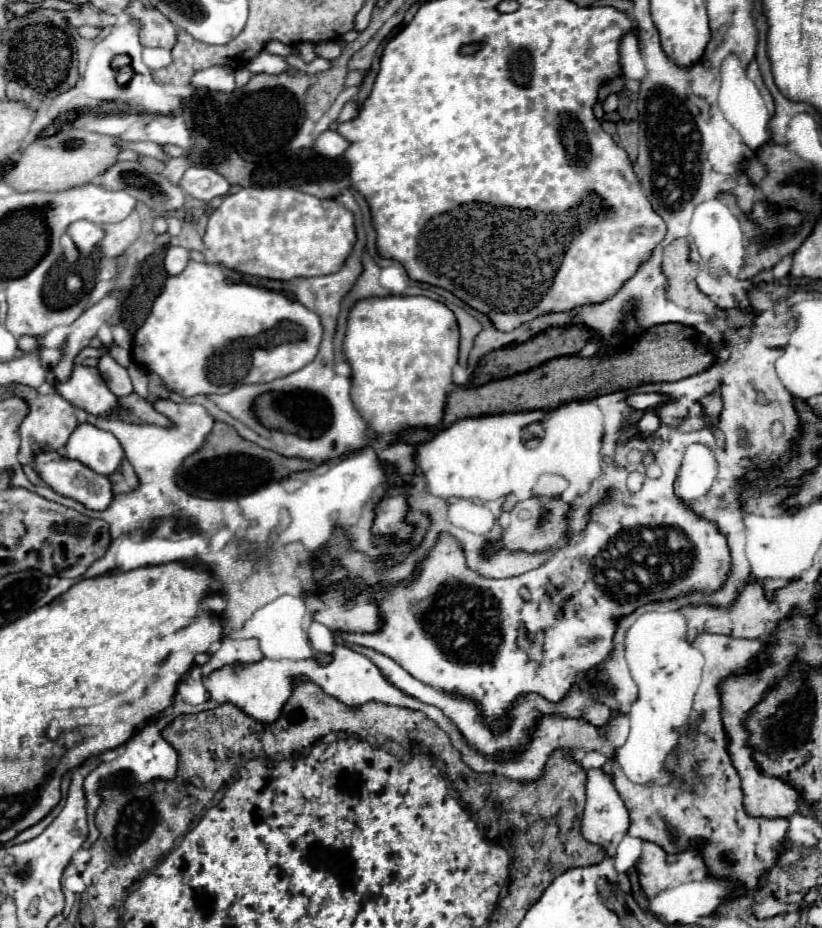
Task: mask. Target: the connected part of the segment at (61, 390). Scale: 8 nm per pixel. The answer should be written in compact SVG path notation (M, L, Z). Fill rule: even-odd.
M75 364L67 380L55 380L53 388L73 406L83 408L89 414L107 414L109 410L117 412L117 398L109 392L97 368Z

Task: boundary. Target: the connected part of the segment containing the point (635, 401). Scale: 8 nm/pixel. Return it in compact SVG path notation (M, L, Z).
M631 394L627 400L637 410L649 410L649 408L655 408L655 406L667 402L667 396L663 396L663 394Z

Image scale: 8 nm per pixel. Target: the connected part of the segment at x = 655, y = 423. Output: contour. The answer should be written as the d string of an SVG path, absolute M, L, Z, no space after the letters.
M647 412L641 420L639 420L639 434L641 436L649 436L651 432L655 432L659 428L659 418L655 412Z

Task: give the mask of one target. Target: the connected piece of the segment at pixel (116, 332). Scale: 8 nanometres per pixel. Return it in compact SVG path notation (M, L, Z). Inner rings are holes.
M113 324L111 326L111 334L113 334L113 342L117 344L117 346L121 346L121 348L125 348L125 350L129 350L131 348L131 334L123 328L123 326L119 326L119 324Z

